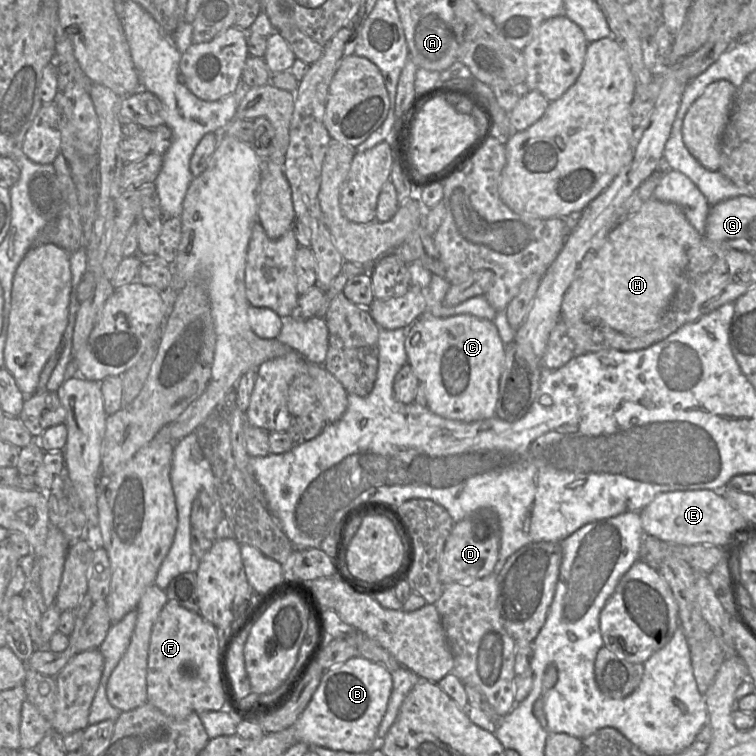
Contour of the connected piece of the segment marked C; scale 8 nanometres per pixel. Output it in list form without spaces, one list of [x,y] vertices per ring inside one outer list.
[[[469,314],[452,317],[424,315],[406,330],[405,350],[408,364],[420,384],[424,385],[428,408],[435,414],[451,420],[472,422],[495,416],[505,347],[493,321]]]

